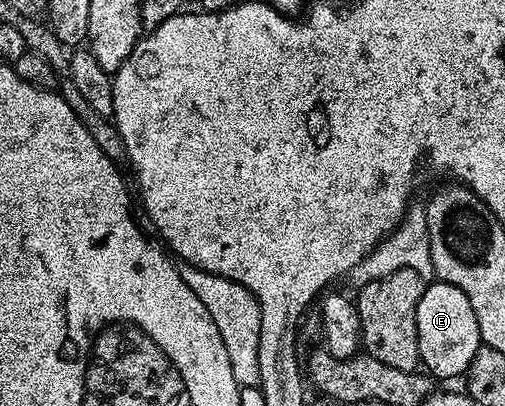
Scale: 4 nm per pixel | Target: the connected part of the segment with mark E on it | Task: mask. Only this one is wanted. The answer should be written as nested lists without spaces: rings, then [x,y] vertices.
[[[439,280],[425,285],[422,300],[418,300],[418,348],[423,369],[433,372],[439,366],[457,366],[460,372],[467,371],[481,344],[478,316],[474,316],[466,292]]]

